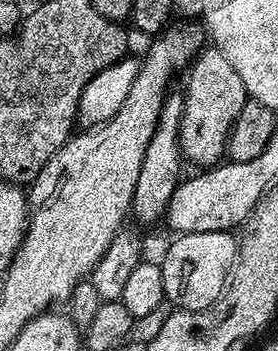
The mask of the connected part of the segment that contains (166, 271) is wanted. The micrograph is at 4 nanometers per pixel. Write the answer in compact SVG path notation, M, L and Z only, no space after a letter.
M202 231L181 233L159 262L166 300L176 309L198 311L210 307L220 298L228 281L228 271L236 258L237 238L231 232Z

